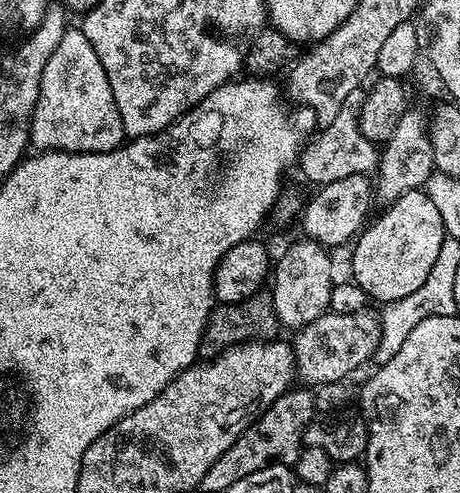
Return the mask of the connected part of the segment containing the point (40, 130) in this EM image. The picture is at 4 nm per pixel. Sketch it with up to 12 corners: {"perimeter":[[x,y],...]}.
{"perimeter":[[68,27],[45,62],[31,144],[111,152],[124,140],[105,66]]}

